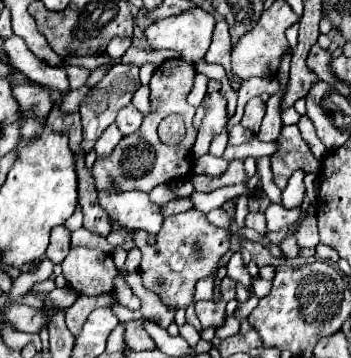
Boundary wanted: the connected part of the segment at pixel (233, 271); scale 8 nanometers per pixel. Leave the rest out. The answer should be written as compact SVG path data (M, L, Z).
M239 251L235 252L230 258L229 262L226 265L227 267L227 276L234 279L236 282L242 282L242 284L247 289L248 293L252 295L251 291L251 279L243 260L241 253Z

